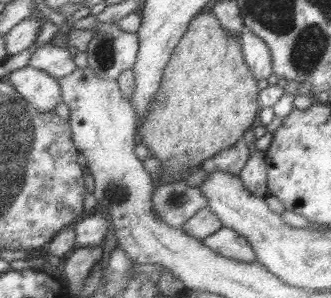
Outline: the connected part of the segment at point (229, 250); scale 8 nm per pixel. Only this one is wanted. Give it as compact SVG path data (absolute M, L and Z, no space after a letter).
M221 227L215 234L201 241L221 256L241 262L257 261L255 249L251 247L251 243L231 228Z

